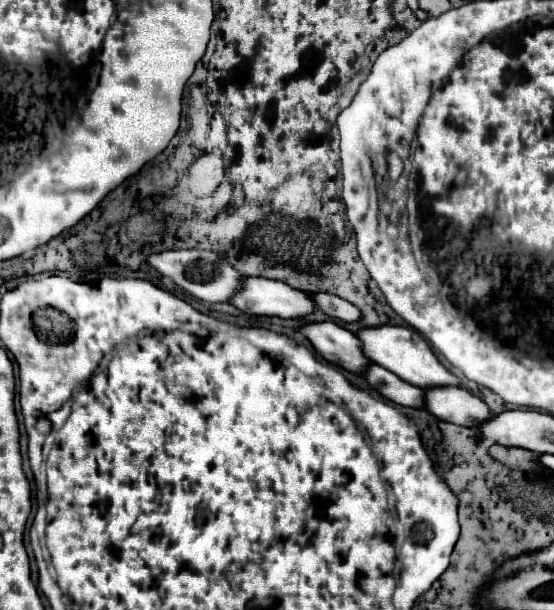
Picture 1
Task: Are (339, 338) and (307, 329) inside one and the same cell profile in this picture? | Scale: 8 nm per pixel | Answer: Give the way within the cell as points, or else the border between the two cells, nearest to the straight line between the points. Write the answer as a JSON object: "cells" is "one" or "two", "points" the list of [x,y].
{"cells":"one","points":[[324,330]]}

